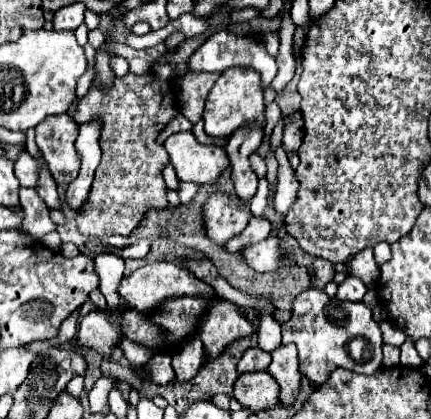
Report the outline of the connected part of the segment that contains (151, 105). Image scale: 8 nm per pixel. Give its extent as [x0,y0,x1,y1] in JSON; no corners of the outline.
[77,69,179,241]

